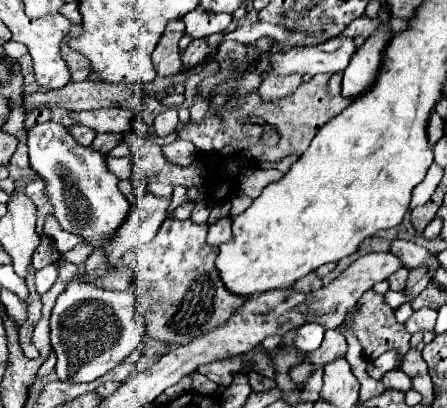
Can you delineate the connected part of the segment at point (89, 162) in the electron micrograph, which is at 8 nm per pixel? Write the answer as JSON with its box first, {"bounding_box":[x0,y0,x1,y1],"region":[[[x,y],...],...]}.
{"bounding_box":[28,123,130,275],"region":[[[40,123],[28,131],[30,167],[44,179],[48,199],[54,207],[54,215],[62,229],[82,235],[86,243],[94,245],[94,253],[86,261],[86,269],[96,275],[104,275],[104,247],[112,233],[126,217],[130,203],[118,189],[118,179],[106,169],[106,155],[92,147],[78,145],[60,123]]]}

